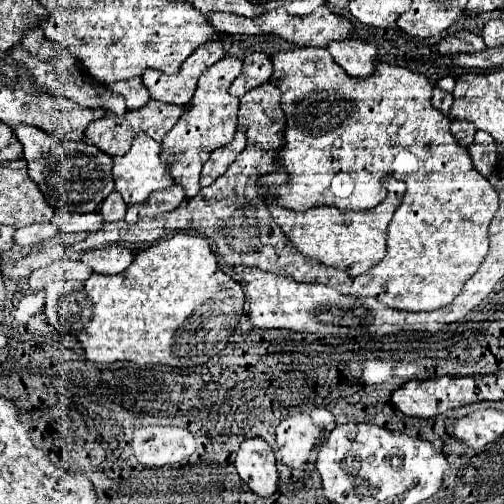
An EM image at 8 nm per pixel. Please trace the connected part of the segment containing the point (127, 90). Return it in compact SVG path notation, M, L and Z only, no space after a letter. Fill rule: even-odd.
M141 77L127 79L123 83L113 83L113 85L109 85L109 89L115 91L117 95L123 95L125 101L127 101L127 109L131 109L131 111L143 107L151 99L147 87L143 87Z

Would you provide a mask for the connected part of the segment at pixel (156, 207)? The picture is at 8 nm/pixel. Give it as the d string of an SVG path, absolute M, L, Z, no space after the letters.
M175 183L169 189L151 193L145 203L129 205L125 219L127 219L127 223L137 223L141 217L155 217L155 215L173 211L181 205L183 205L183 187L179 187L179 183Z

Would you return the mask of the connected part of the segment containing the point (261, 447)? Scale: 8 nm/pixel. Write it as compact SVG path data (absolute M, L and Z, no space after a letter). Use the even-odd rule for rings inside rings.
M259 437L245 439L235 459L235 467L241 479L249 485L249 489L259 497L269 497L277 491L279 473L275 463L275 453Z

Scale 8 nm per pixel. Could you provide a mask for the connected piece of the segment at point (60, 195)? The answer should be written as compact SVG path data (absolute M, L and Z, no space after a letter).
M19 125L15 129L15 135L25 147L25 161L29 165L31 179L39 185L45 201L55 211L93 213L103 203L103 199L111 191L115 191L111 175L113 159L95 145L87 145L83 141L61 141L51 135L45 135L45 131L39 131L37 127L27 125Z

